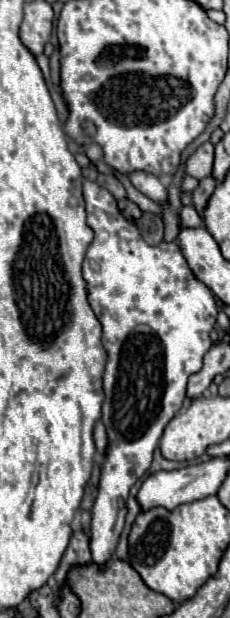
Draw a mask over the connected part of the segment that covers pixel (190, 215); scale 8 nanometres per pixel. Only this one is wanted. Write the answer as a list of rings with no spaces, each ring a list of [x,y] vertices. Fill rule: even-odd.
[[[183,206],[179,214],[181,214],[181,224],[185,228],[201,228],[203,226],[203,220],[199,218],[199,214],[193,206]]]

